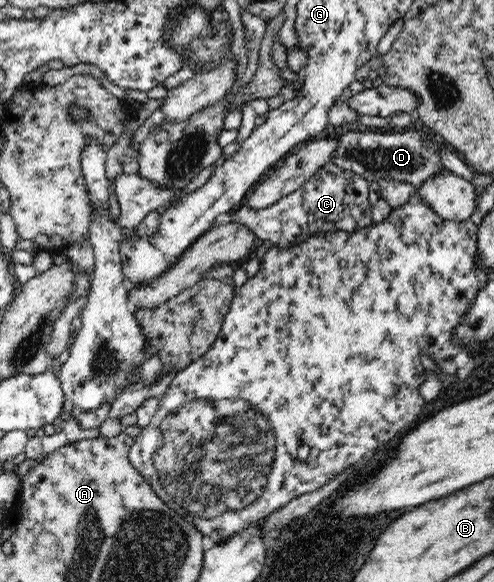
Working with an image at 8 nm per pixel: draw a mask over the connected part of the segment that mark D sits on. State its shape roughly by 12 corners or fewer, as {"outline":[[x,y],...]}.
{"outline":[[341,128],[329,162],[419,187],[444,168],[417,131]]}

